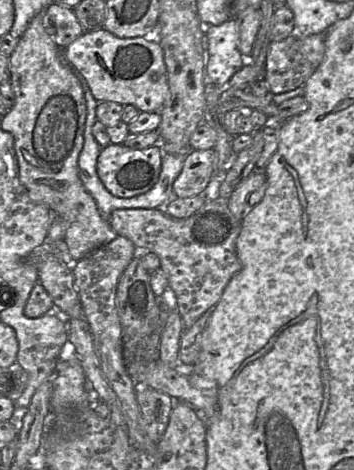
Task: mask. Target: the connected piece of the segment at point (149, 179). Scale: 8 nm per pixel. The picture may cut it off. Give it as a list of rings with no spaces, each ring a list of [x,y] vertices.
[[[157,143],[144,149],[131,149],[121,144],[109,144],[101,148],[96,171],[105,188],[114,196],[130,198],[149,191],[157,182],[163,149]]]

